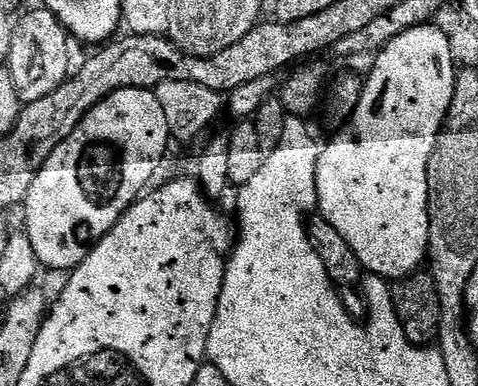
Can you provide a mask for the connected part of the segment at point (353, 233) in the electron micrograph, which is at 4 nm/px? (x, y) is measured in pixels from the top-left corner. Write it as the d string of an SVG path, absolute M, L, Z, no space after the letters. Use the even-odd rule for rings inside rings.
M434 24L417 26L392 40L385 48L379 50L373 59L374 71L368 74L365 81L362 99L355 110L353 117L341 127L342 130L330 143L325 143L321 151L318 165L318 196L321 217L348 240L352 252L356 252L358 263L365 271L371 275L387 280L405 280L411 274L419 273L423 269L430 253L430 219L432 217L432 175L430 172L430 158L434 154L434 149L438 143L438 136L446 125L446 113L450 110L450 105L454 99L454 84L456 81L456 63L453 58L452 48L449 46L448 36Z

